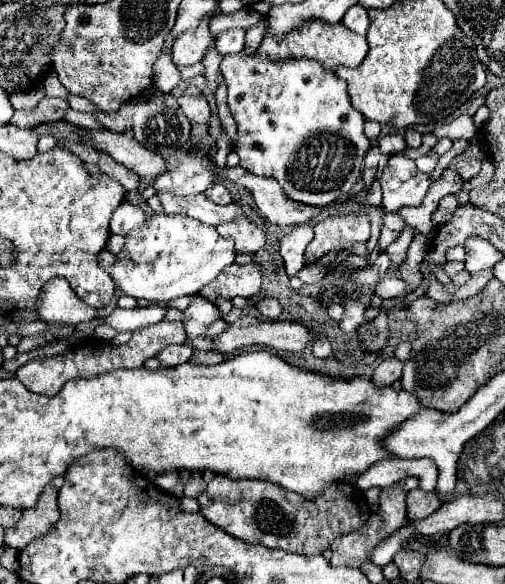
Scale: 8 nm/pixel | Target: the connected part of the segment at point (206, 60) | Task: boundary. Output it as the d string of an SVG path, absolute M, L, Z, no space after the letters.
M215 40L211 42L209 48L204 57L203 57L203 64L204 64L204 71L203 75L205 76L207 80L207 88L205 89L205 92L203 93L204 98L207 100L210 100L212 96L214 96L216 89L218 87L216 83L217 74L220 70L220 64L223 60L223 56L219 54L218 52L215 52Z

